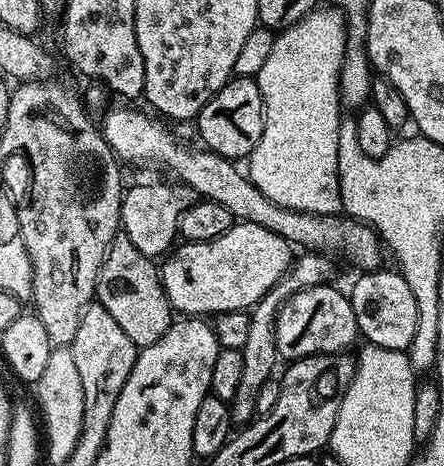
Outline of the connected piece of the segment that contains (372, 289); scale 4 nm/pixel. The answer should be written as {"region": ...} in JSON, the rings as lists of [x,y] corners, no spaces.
{"region":[[[387,269],[368,270],[358,275],[359,279],[349,289],[353,316],[357,316],[360,335],[370,345],[407,351],[417,332],[417,300],[398,269]]]}

